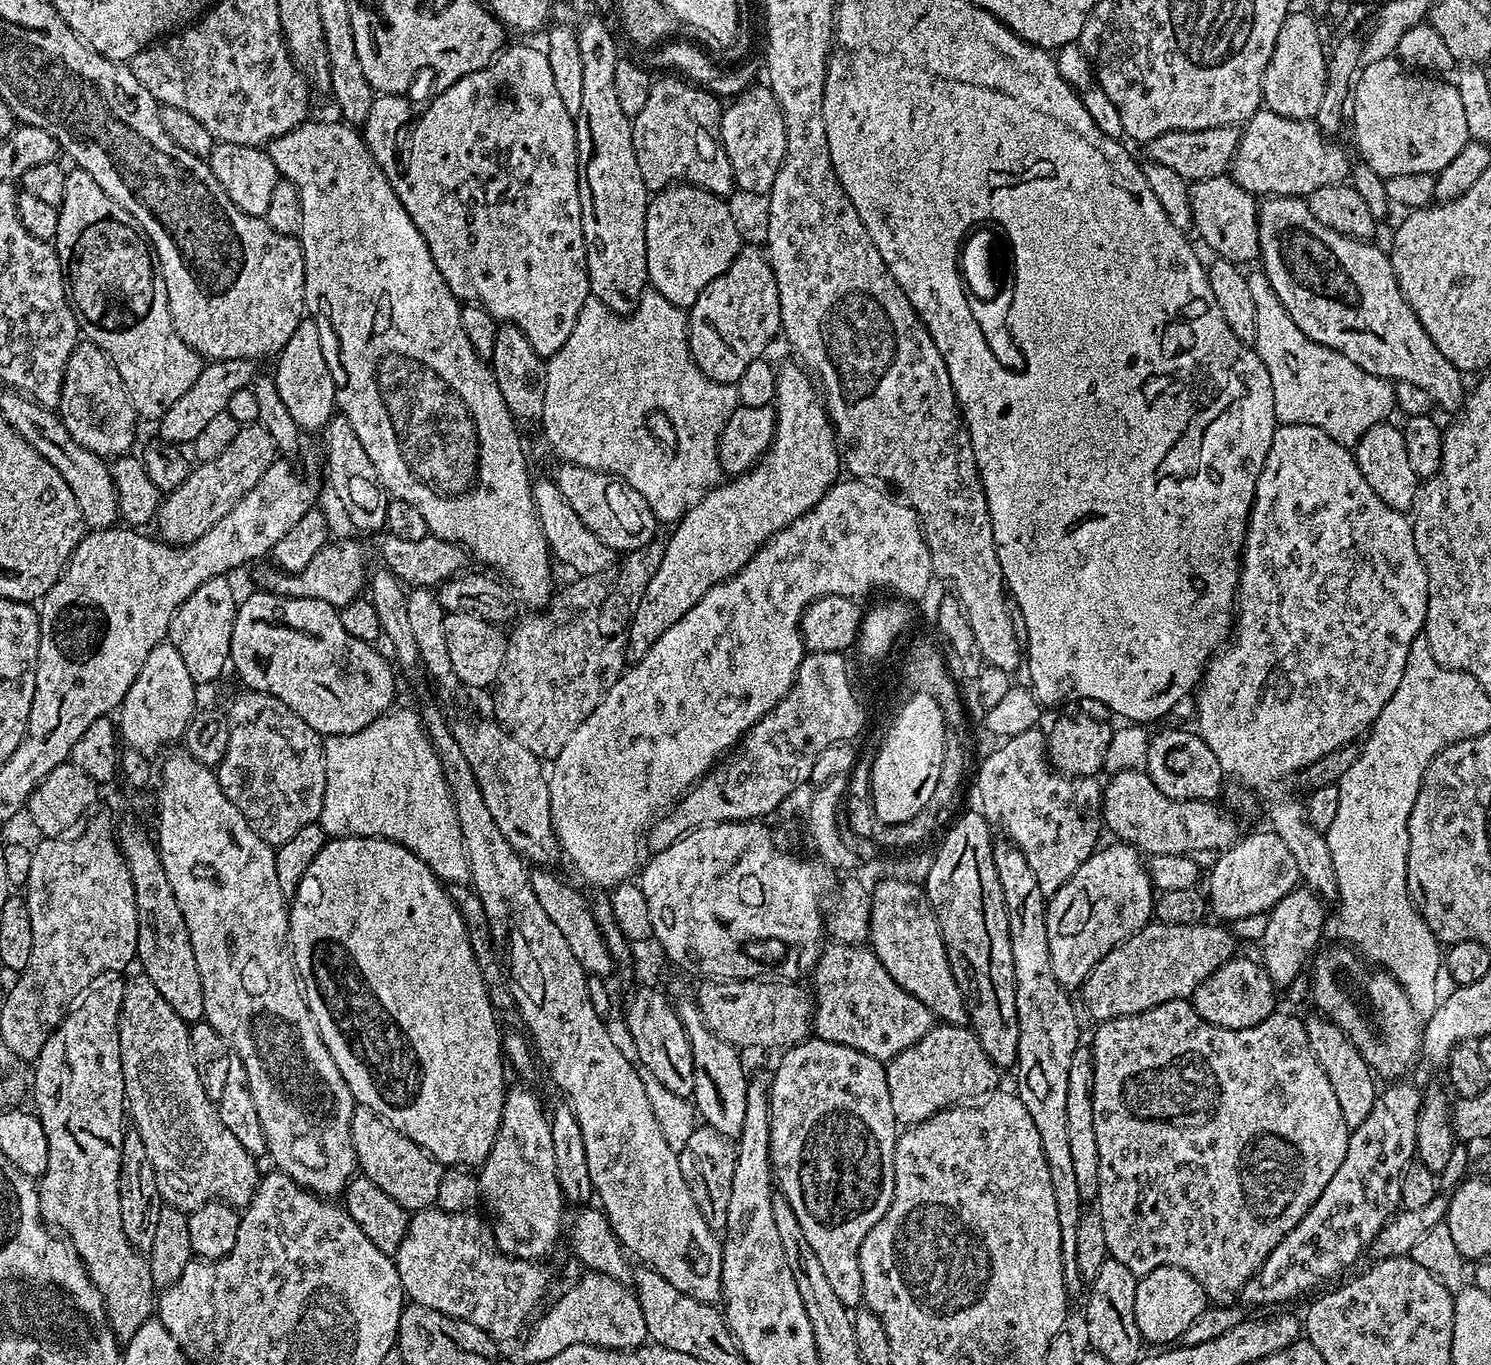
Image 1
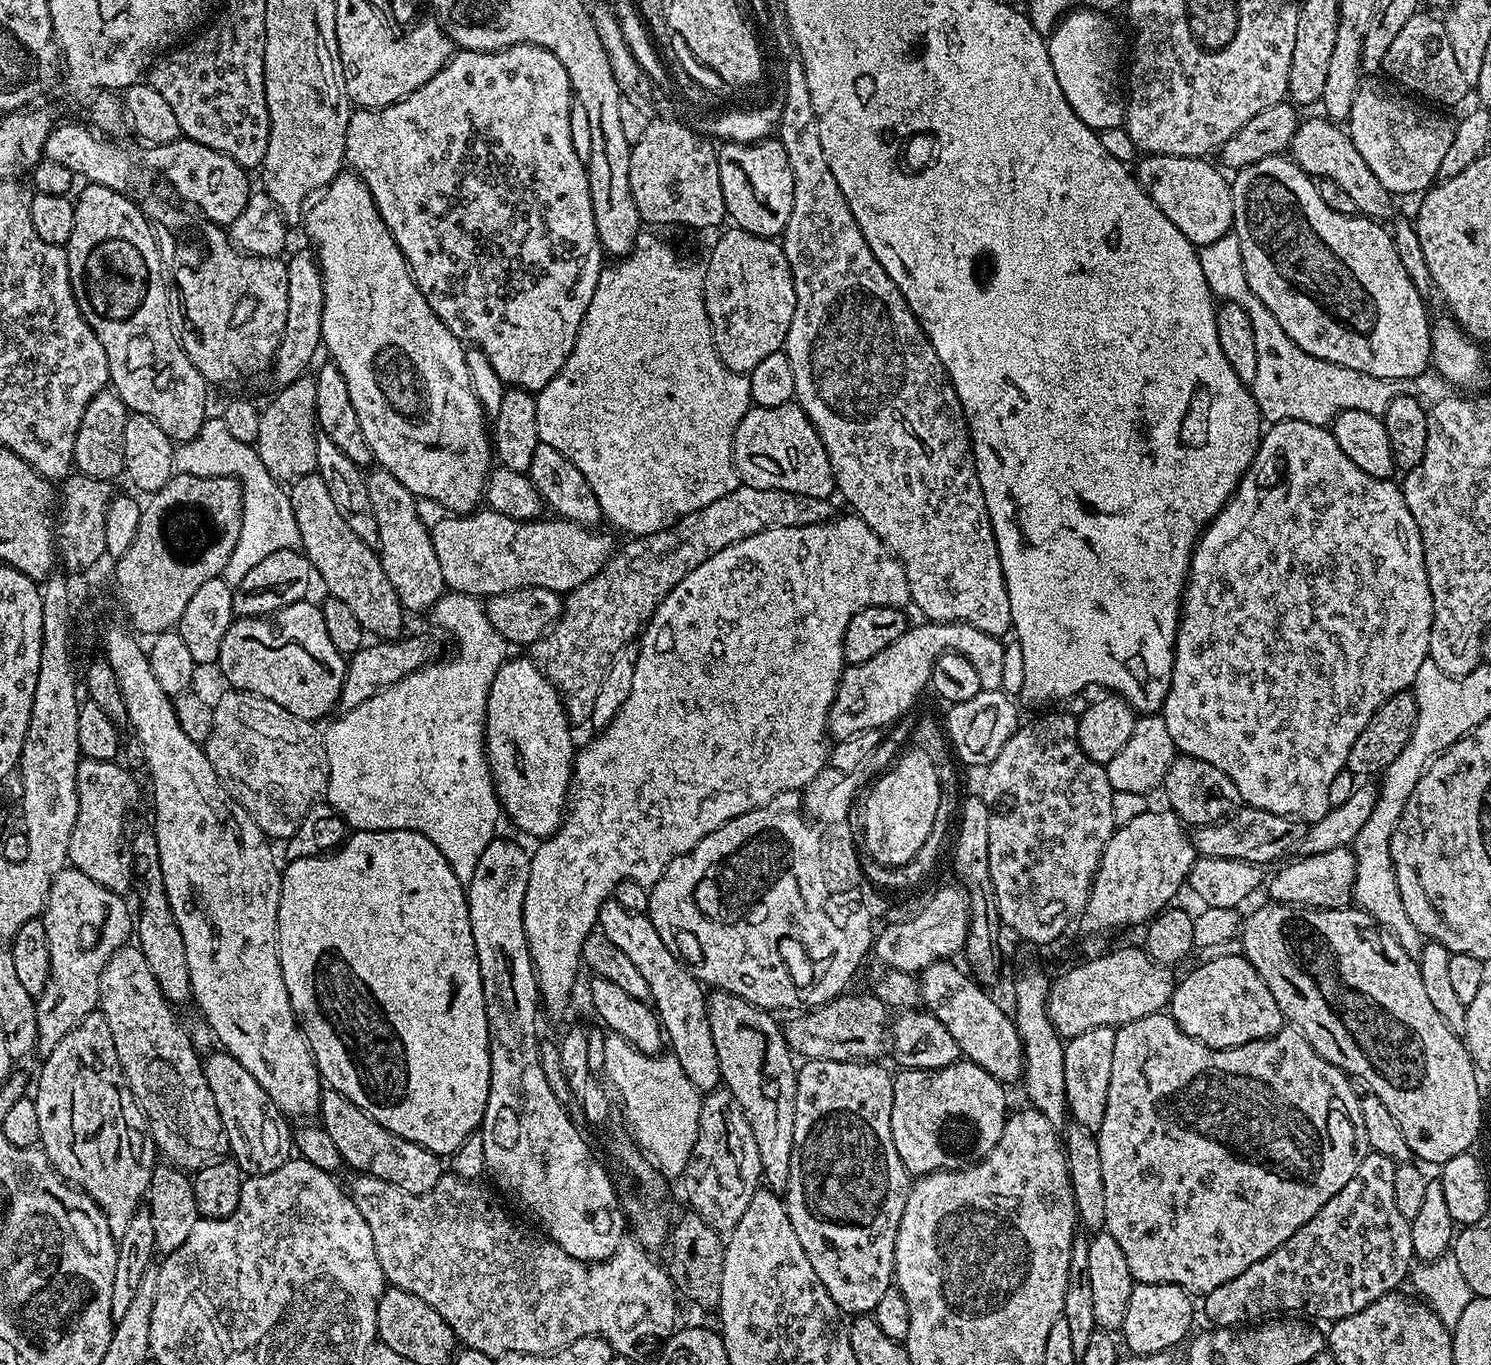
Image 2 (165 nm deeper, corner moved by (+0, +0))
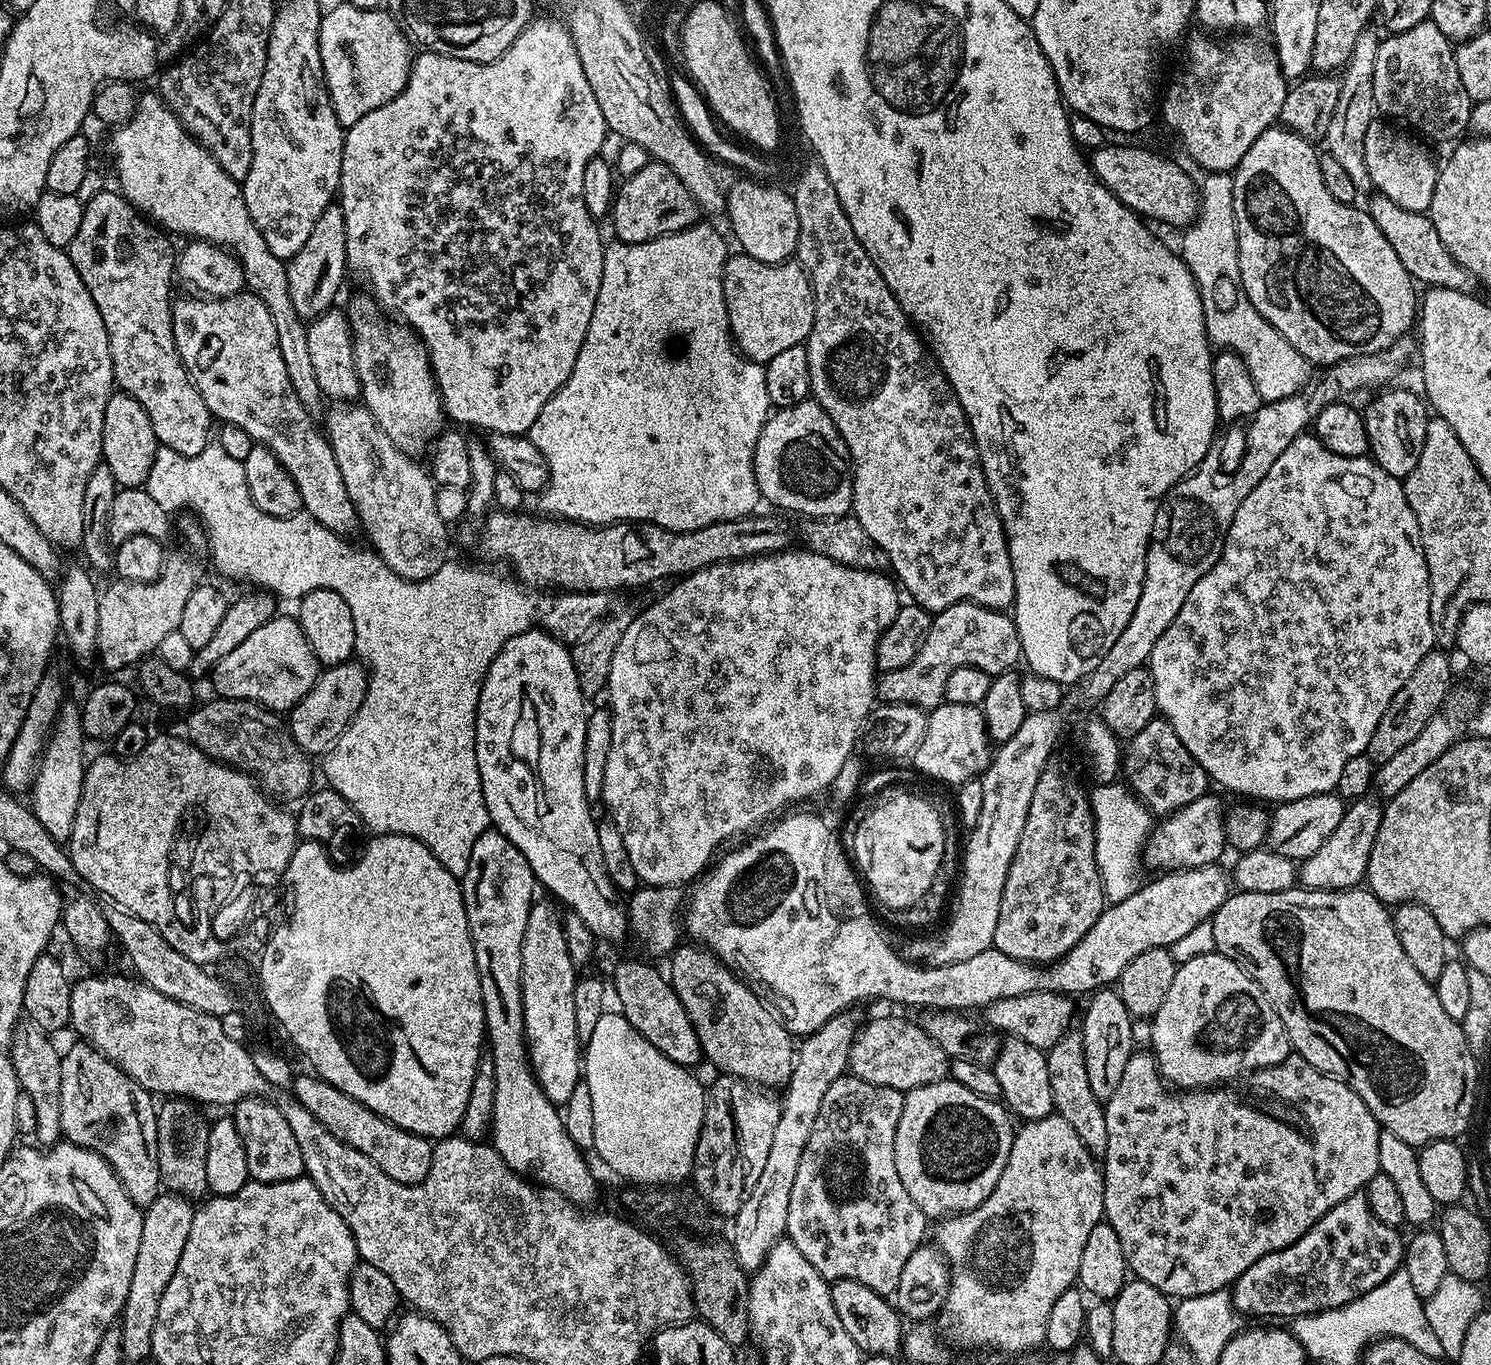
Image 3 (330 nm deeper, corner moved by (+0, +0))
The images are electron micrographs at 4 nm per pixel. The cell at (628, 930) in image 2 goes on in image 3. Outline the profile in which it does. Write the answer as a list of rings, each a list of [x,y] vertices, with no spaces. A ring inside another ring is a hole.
[[[543,630],[518,634],[502,646],[482,682],[476,711],[476,757],[491,827],[518,846],[533,877],[541,880],[567,911],[578,914],[597,941],[604,942],[629,935],[630,925],[625,901],[606,874],[602,846],[598,846],[598,820],[592,817],[593,805],[586,798],[582,762],[590,708],[584,704],[586,697],[578,686],[569,645]]]

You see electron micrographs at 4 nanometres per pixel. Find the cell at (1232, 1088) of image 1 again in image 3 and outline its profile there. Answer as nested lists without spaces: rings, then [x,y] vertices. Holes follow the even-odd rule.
[[[1133,1051],[1126,1062],[1126,1070],[1122,1070],[1122,1082],[1118,1082],[1118,1090],[1114,1090],[1114,1098],[1104,1104],[1106,1114],[1106,1138],[1108,1149],[1102,1158],[1104,1174],[1104,1220],[1118,1234],[1118,1242],[1122,1242],[1122,1254],[1128,1263],[1128,1271],[1135,1279],[1150,1282],[1158,1291],[1169,1298],[1183,1298],[1225,1291],[1235,1284],[1243,1272],[1250,1270],[1258,1258],[1271,1252],[1280,1252],[1290,1246],[1309,1228],[1316,1225],[1325,1214],[1338,1202],[1357,1195],[1367,1189],[1370,1178],[1380,1171],[1378,1166],[1378,1138],[1382,1131],[1374,1114],[1362,1102],[1362,1098],[1352,1085],[1342,1080],[1335,1080],[1325,1072],[1319,1072],[1306,1058],[1290,1054],[1280,1064],[1269,1068],[1258,1068],[1243,1082],[1235,1086],[1213,1086],[1203,1090],[1184,1090],[1177,1093],[1166,1083],[1156,1065],[1156,1057],[1151,1051]]]

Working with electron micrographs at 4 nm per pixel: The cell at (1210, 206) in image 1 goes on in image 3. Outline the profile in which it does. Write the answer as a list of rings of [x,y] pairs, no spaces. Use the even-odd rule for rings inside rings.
[[[1105,142],[1091,153],[1090,163],[1092,172],[1104,183],[1106,190],[1114,193],[1141,218],[1157,220],[1160,224],[1173,224],[1177,230],[1183,230],[1193,224],[1200,213],[1197,181],[1192,181],[1191,174],[1182,165],[1175,164],[1148,148],[1139,148],[1136,144]]]

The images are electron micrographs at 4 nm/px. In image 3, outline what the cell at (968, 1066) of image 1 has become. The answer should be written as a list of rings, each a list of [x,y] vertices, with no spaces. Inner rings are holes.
[[[951,1078],[904,1093],[902,1114],[894,1134],[894,1162],[898,1166],[898,1178],[902,1178],[902,1186],[906,1186],[906,1194],[910,1194],[925,1217],[947,1218],[957,1212],[969,1212],[990,1198],[990,1190],[998,1186],[1006,1158],[1010,1158],[1014,1135],[1011,1119],[1009,1109],[999,1099],[974,1094],[974,1090]]]

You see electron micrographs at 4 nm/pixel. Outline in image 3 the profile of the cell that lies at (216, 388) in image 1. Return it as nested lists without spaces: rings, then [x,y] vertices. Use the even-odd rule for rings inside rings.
[[[333,202],[326,210],[322,210],[322,218],[314,222],[314,230],[310,230],[310,238],[302,245],[302,250],[287,261],[286,282],[290,286],[290,302],[294,302],[294,310],[306,322],[317,320],[337,303],[336,295],[344,284],[344,272],[348,255],[346,254],[346,222],[339,203]]]

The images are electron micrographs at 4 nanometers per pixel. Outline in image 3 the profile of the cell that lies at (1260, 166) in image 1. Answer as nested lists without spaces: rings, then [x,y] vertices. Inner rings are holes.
[[[1379,194],[1373,195],[1373,197],[1373,200],[1366,204],[1366,211],[1378,226],[1378,230],[1382,230],[1386,242],[1390,242],[1390,246],[1394,246],[1394,254],[1398,254],[1402,266],[1406,266],[1413,281],[1433,288],[1473,291],[1472,275],[1453,258],[1450,250],[1446,250],[1446,246],[1442,246],[1442,238],[1438,238],[1438,230],[1434,230],[1431,216],[1422,212],[1406,210],[1402,206],[1398,206],[1398,202],[1390,202],[1390,198]]]

